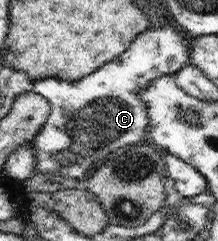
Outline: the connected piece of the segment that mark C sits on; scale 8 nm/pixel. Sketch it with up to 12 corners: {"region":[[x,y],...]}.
{"region":[[169,21],[77,81],[48,77],[36,173],[83,182],[149,134],[141,90],[193,39]]}

